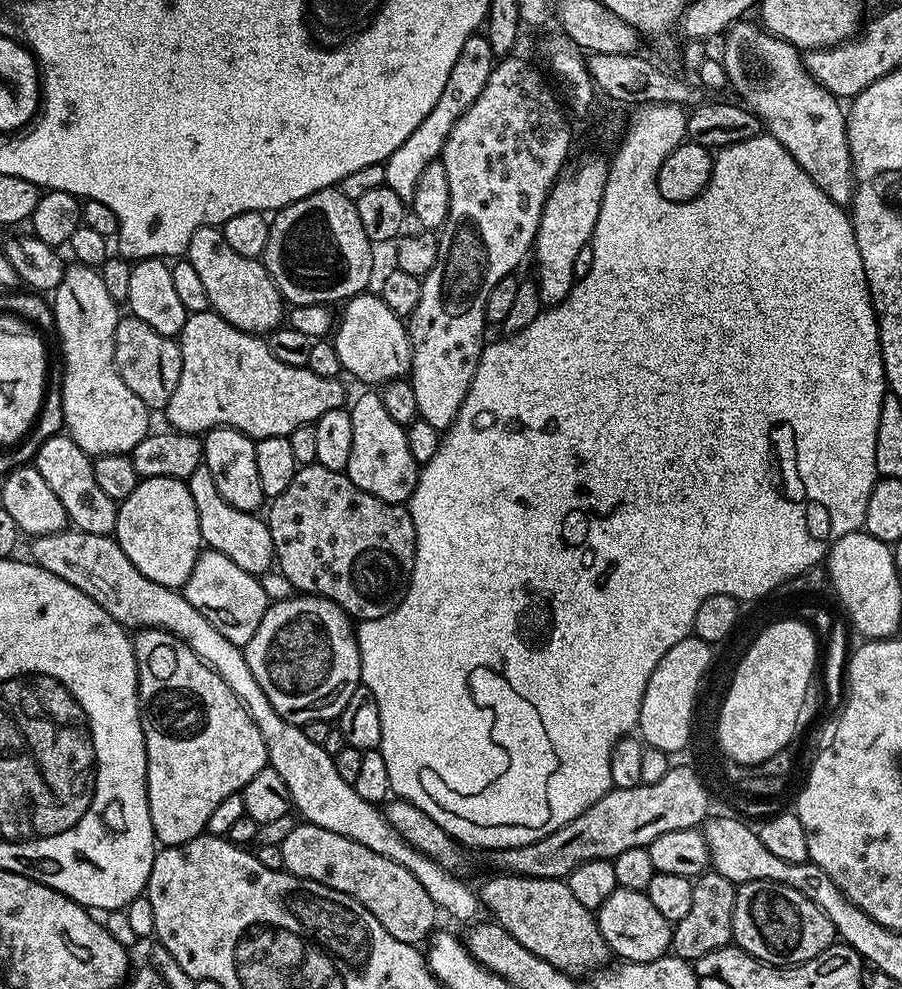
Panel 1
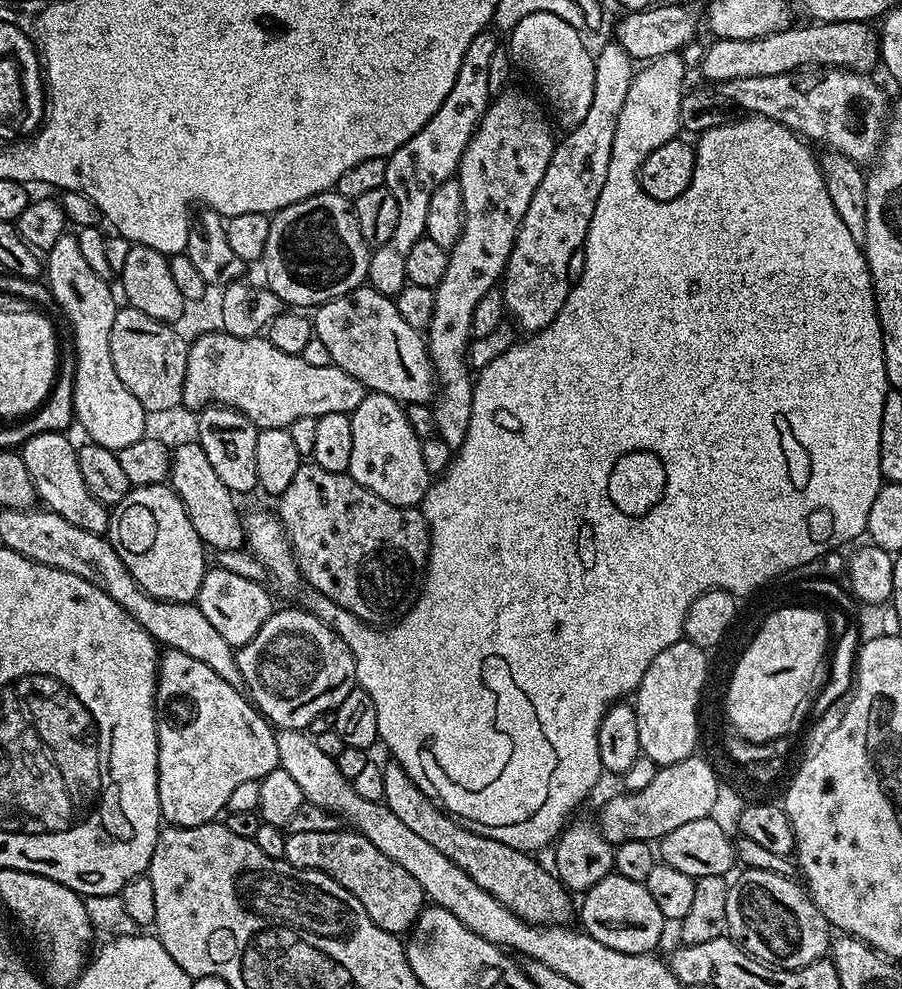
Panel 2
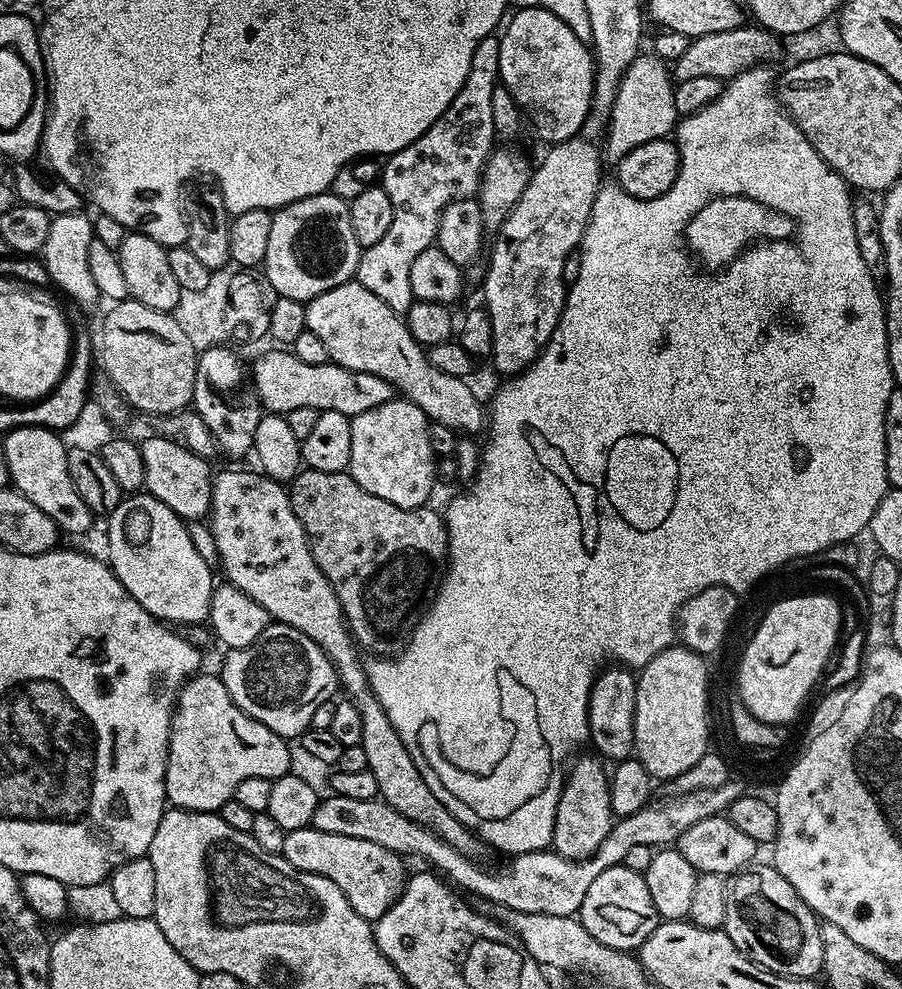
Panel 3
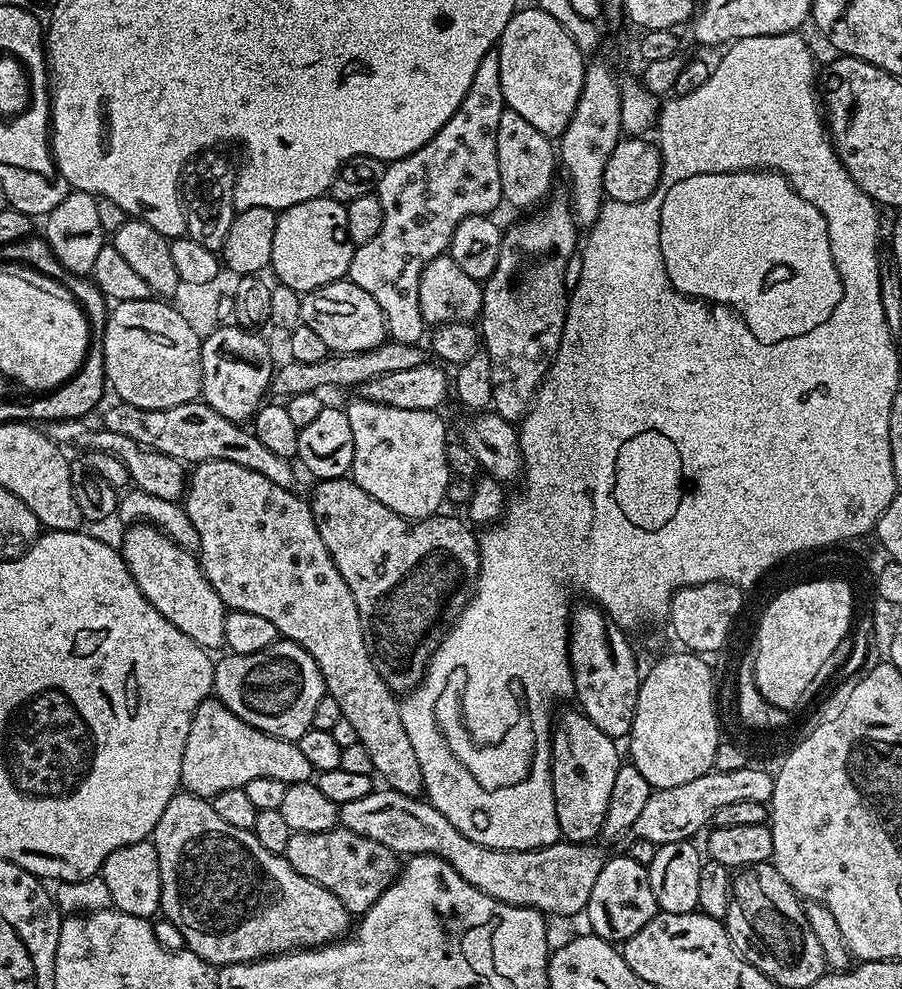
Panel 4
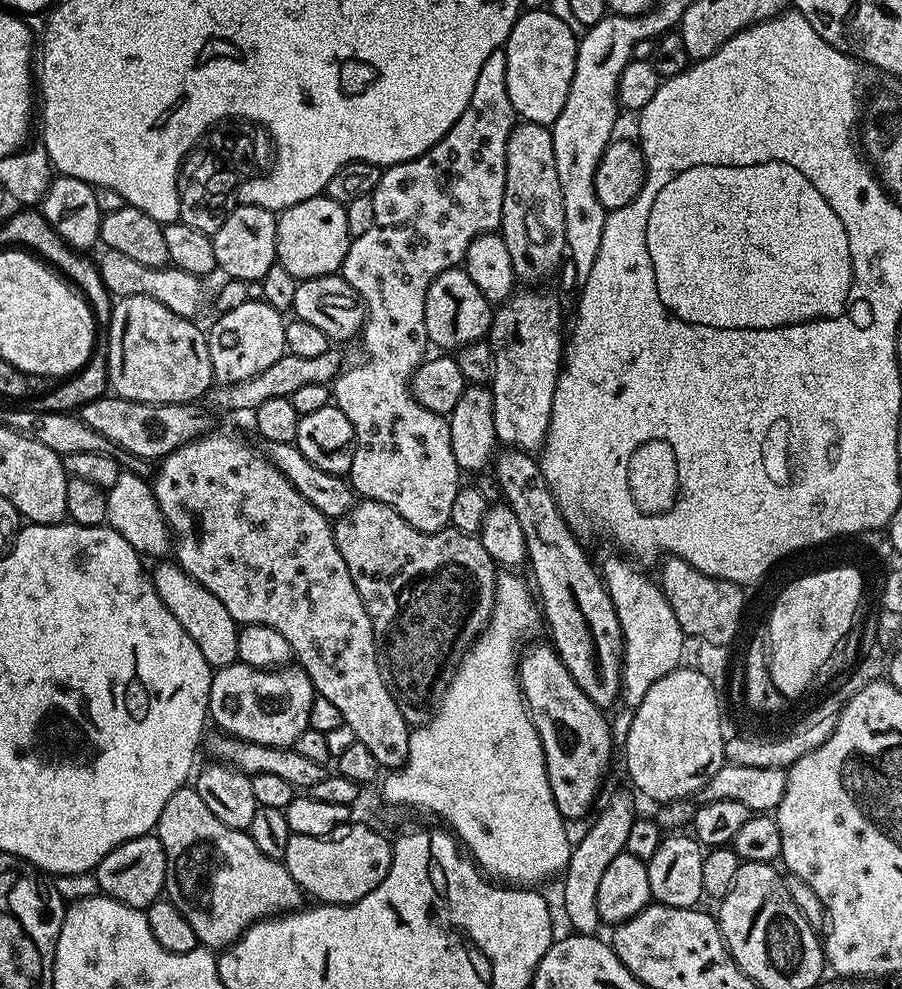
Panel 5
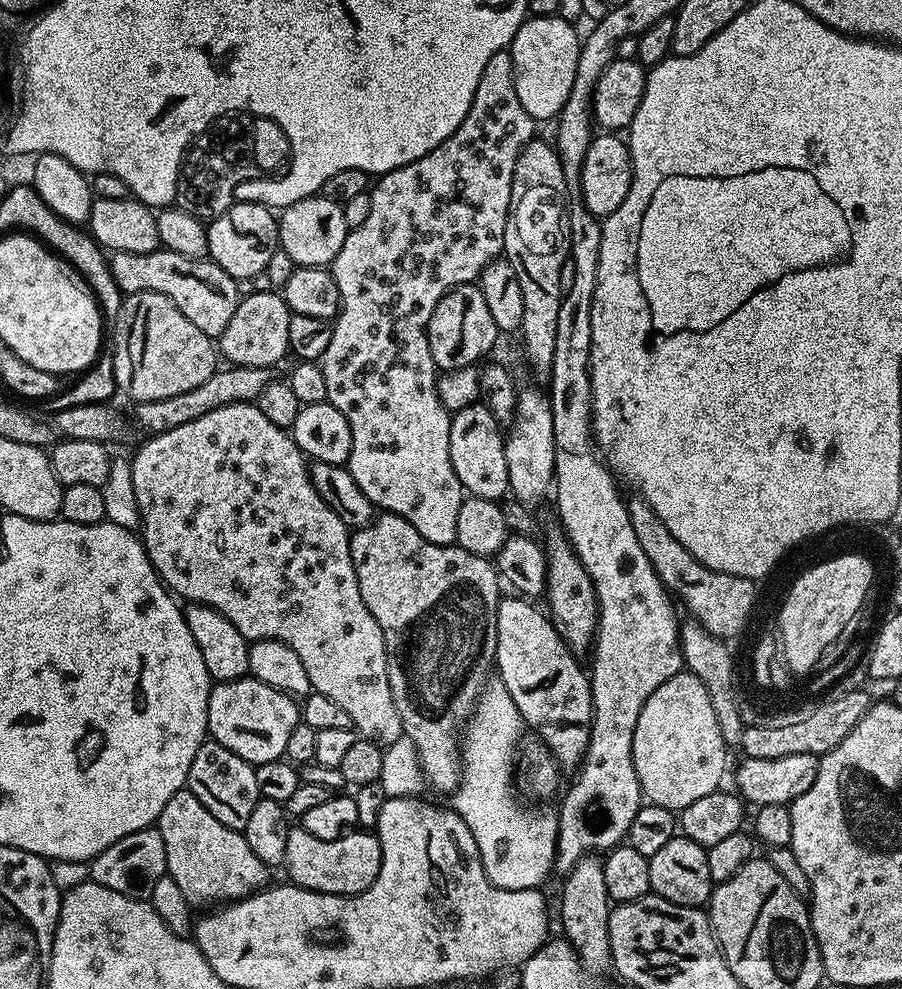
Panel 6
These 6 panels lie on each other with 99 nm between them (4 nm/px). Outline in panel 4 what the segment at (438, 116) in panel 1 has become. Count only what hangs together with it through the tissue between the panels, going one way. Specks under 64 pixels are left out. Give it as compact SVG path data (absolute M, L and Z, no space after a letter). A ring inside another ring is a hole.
M493 50L486 54L486 58L482 58L482 62L478 62L478 70L474 73L473 80L470 81L470 90L466 90L466 98L462 98L462 102L458 106L458 110L454 110L450 122L446 122L446 126L442 126L442 130L438 130L438 134L434 134L434 138L430 138L430 142L426 142L426 146L414 150L414 154L403 156L401 160L391 161L384 169L382 182L375 190L382 202L382 214L384 215L382 230L378 230L378 234L374 234L374 238L370 238L370 242L355 245L352 261L348 267L347 279L362 286L362 290L366 290L366 294L370 294L370 298L374 298L374 302L378 302L378 306L382 306L382 314L388 324L388 336L397 344L420 344L423 341L423 336L425 339L426 325L422 318L422 310L418 306L418 282L422 278L422 270L426 270L429 262L447 253L450 238L454 234L458 222L462 222L462 218L467 216L487 216L495 213L496 207L501 207L504 195L502 194L502 178L498 174L496 139L498 138L498 118L502 118L505 107L504 95L502 94L502 74L500 73L500 54L499 51Z

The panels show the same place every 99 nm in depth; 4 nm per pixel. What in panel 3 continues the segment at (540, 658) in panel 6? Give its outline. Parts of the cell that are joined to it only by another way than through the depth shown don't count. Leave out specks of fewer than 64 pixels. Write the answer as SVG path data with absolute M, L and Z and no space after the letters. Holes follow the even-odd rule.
M599 755L584 756L576 765L567 769L564 789L558 798L558 810L554 814L551 851L571 860L585 860L598 846L602 846L606 834L610 834L614 823L612 799L608 782L610 772Z

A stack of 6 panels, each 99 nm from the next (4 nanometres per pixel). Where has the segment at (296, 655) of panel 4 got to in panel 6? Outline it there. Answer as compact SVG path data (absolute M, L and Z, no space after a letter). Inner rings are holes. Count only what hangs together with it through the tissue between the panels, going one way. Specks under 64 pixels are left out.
M251 678L225 680L212 685L208 703L208 736L245 762L257 765L284 756L294 726L301 723L300 704L282 690Z

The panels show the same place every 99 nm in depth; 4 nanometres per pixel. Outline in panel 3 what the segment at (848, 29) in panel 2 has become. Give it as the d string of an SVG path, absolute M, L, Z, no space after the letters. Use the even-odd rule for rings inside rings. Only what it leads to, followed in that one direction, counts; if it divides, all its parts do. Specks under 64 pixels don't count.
M741 26L734 30L722 30L718 34L702 34L689 39L684 48L684 53L676 60L674 76L677 81L686 78L718 78L729 81L739 72L745 72L748 68L755 68L761 62L772 62L780 56L781 37L774 32L767 32L759 26Z

